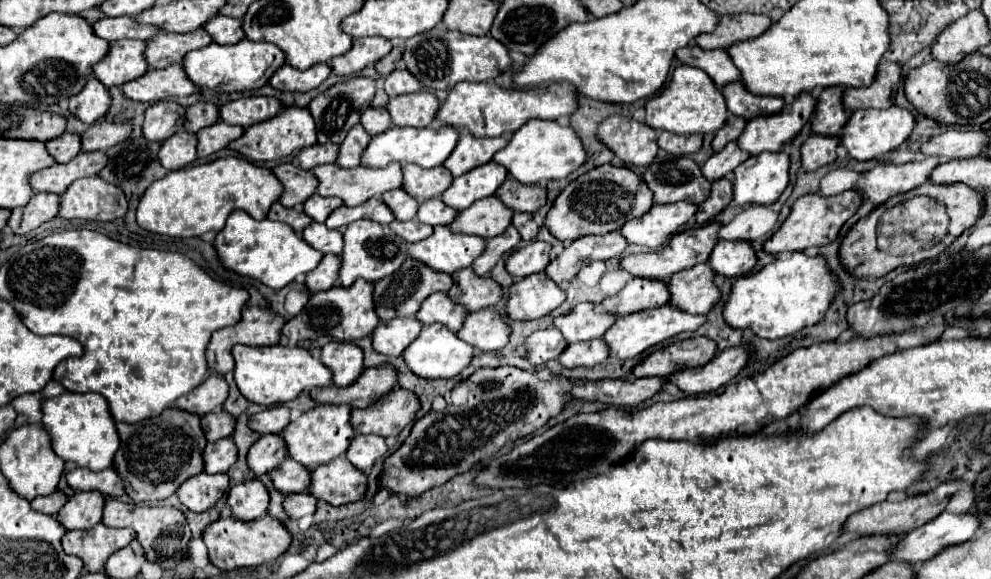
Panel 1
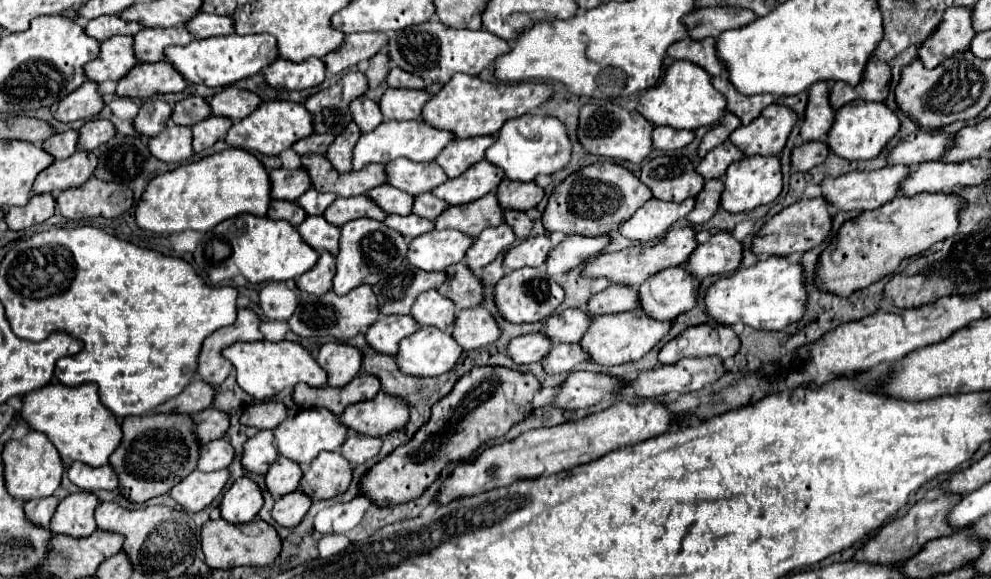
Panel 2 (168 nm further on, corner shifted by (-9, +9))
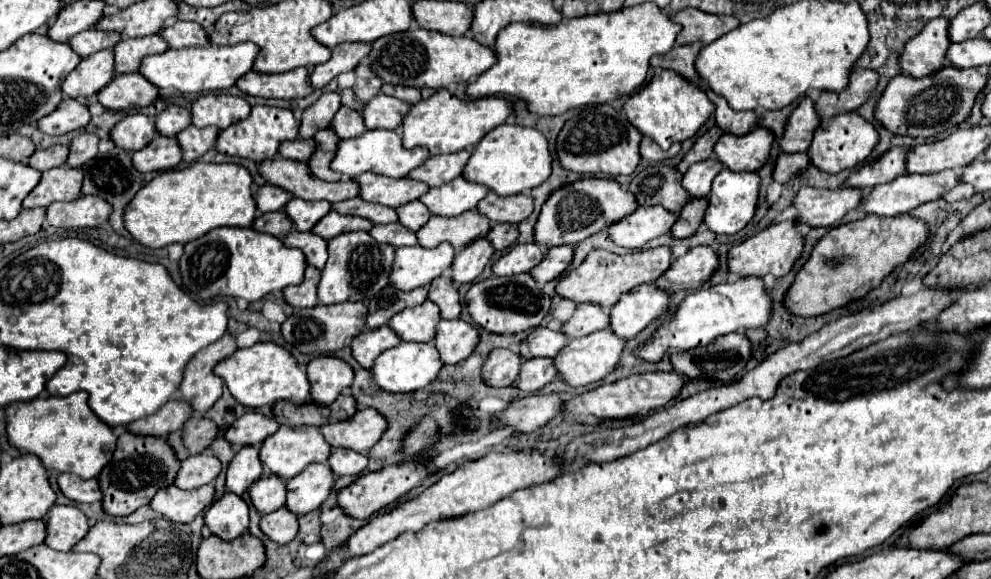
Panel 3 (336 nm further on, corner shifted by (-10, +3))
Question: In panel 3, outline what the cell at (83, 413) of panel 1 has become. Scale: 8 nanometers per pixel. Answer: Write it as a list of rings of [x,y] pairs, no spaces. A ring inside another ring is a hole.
[[[78,391],[66,397],[40,395],[26,403],[4,407],[8,443],[22,453],[36,455],[48,471],[74,473],[82,479],[92,479],[112,459],[116,437],[112,429],[100,421],[88,407],[88,393]]]

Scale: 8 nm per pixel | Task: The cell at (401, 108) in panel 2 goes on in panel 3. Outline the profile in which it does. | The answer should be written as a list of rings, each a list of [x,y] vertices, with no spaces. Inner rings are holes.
[[[378,93],[372,101],[366,103],[366,109],[362,109],[362,119],[368,129],[398,129],[408,109],[410,105],[404,101]]]

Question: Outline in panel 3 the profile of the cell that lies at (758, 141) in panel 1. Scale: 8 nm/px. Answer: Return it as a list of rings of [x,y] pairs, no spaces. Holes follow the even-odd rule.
[[[756,127],[750,133],[736,137],[724,133],[716,147],[716,159],[730,171],[758,171],[766,161],[772,147],[772,133]]]

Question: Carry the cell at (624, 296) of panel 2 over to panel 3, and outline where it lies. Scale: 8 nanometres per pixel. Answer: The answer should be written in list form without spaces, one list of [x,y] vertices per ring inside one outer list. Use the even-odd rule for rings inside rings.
[[[584,303],[576,307],[574,315],[560,327],[560,331],[570,339],[578,339],[578,337],[586,337],[588,333],[606,329],[608,321],[610,321],[608,313],[602,307]]]

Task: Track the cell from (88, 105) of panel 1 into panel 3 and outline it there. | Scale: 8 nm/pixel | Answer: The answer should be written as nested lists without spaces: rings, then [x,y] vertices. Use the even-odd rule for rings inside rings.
[[[64,97],[64,101],[60,101],[54,113],[38,121],[38,129],[46,135],[64,135],[86,127],[88,121],[90,121],[90,113],[86,105],[76,99]]]

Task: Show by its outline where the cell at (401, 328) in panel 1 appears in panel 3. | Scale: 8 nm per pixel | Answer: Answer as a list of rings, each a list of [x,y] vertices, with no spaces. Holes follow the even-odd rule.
[[[380,327],[380,329],[374,329],[374,331],[366,331],[366,333],[360,333],[352,339],[350,343],[350,349],[352,349],[352,357],[360,363],[360,367],[364,369],[370,369],[372,367],[372,361],[386,349],[390,347],[396,347],[400,343],[398,335],[388,327]]]

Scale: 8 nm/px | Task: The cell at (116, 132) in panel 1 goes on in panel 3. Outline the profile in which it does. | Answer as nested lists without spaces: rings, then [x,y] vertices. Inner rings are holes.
[[[82,133],[70,143],[70,153],[66,159],[66,165],[72,169],[82,167],[98,153],[98,137],[94,133]]]

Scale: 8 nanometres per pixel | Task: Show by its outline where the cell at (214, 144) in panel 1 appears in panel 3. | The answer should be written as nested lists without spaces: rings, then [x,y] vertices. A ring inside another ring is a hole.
[[[190,125],[188,129],[182,129],[182,133],[176,135],[176,141],[182,149],[182,161],[192,163],[196,159],[200,159],[208,149],[214,147],[218,137],[218,129],[216,127],[194,127]]]

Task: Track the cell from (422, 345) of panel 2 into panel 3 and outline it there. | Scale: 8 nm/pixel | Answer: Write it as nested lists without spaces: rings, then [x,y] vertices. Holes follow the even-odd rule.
[[[400,343],[388,351],[384,351],[372,365],[370,373],[374,383],[388,391],[388,393],[410,393],[416,389],[422,389],[426,385],[430,385],[438,371],[440,371],[442,363],[438,357],[438,351],[434,349],[432,343]]]

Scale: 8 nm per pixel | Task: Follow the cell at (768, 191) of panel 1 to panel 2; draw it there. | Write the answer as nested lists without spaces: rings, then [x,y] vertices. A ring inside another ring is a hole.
[[[755,155],[745,157],[741,161],[735,161],[729,165],[725,175],[725,191],[721,199],[721,207],[731,213],[751,211],[759,205],[775,201],[783,191],[783,173],[781,173],[781,161],[775,155]]]

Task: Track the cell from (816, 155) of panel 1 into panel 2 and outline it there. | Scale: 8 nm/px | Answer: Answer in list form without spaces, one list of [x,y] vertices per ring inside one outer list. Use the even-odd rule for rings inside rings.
[[[805,141],[793,149],[791,165],[799,171],[809,171],[815,165],[821,165],[829,153],[831,151],[827,151],[827,141]]]

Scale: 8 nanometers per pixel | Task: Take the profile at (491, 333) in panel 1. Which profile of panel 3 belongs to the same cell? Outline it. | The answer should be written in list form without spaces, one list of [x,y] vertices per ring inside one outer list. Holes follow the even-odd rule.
[[[442,319],[434,337],[434,347],[438,349],[440,361],[444,365],[454,365],[470,357],[476,343],[478,343],[478,329],[462,319],[450,321]]]

